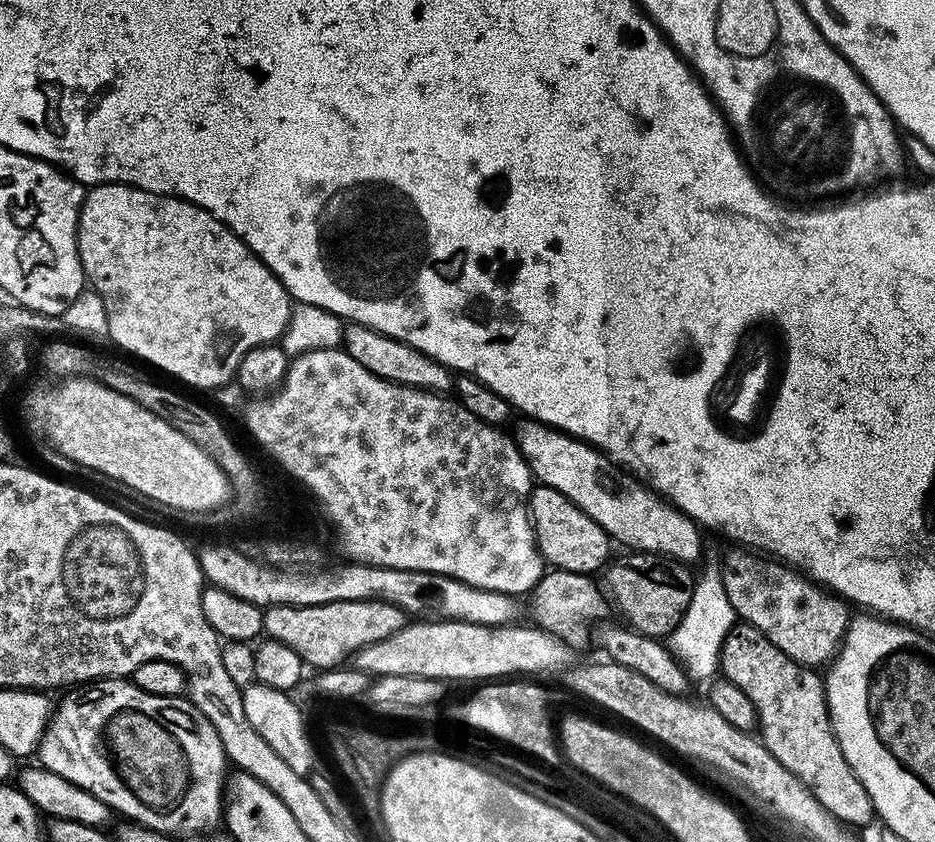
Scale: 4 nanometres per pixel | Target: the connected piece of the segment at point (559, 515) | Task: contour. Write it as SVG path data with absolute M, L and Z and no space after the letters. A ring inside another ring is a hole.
M537 483L528 495L528 517L532 520L532 528L536 532L536 545L553 569L592 576L609 563L614 544L608 532L602 530L602 526L598 526L598 522L594 522L594 518L590 518L590 514L580 509L569 496L562 495L550 486Z

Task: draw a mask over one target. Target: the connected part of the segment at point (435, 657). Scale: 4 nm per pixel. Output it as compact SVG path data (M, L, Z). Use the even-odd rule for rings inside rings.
M424 620L411 621L396 631L394 635L390 635L385 639L379 640L377 643L368 644L367 647L360 649L359 652L355 655L354 662L362 662L362 665L368 664L364 672L374 676L406 675L412 678L427 678L429 680L436 680L441 682L448 682L448 680L480 680L476 682L486 682L489 680L498 680L511 676L535 676L534 674L540 674L546 671L554 672L557 670L557 672L560 672L563 671L566 667L571 667L576 660L576 657L574 657L575 649L571 645L566 644L564 640L558 638L556 635L552 635L549 632L545 632L544 629L540 629L535 626L529 626L529 628L526 628L524 626L520 626L521 624L511 624L493 627L455 620L435 620L436 622L420 621Z

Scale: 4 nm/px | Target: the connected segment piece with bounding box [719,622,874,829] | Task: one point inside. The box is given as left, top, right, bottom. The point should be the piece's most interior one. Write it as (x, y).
(792, 709)

